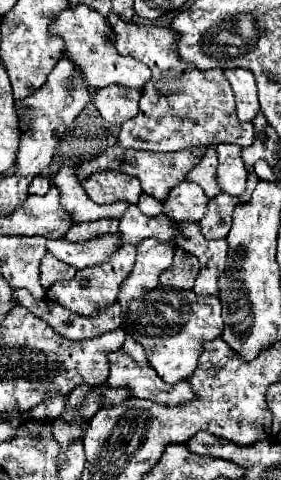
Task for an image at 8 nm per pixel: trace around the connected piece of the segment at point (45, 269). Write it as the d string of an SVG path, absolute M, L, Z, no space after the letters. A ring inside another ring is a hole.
M47 252L45 258L41 260L41 286L49 288L57 280L71 280L75 276L75 272L77 272L77 268L57 260L51 252Z

